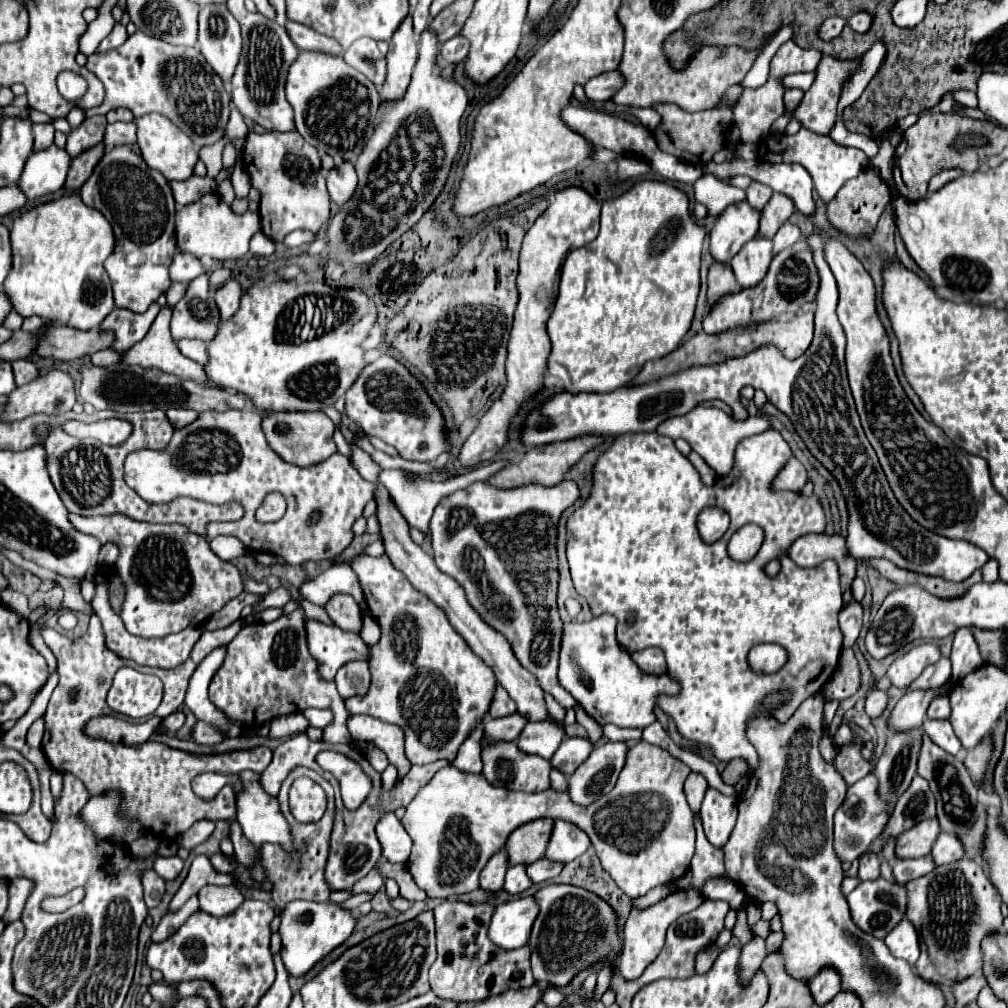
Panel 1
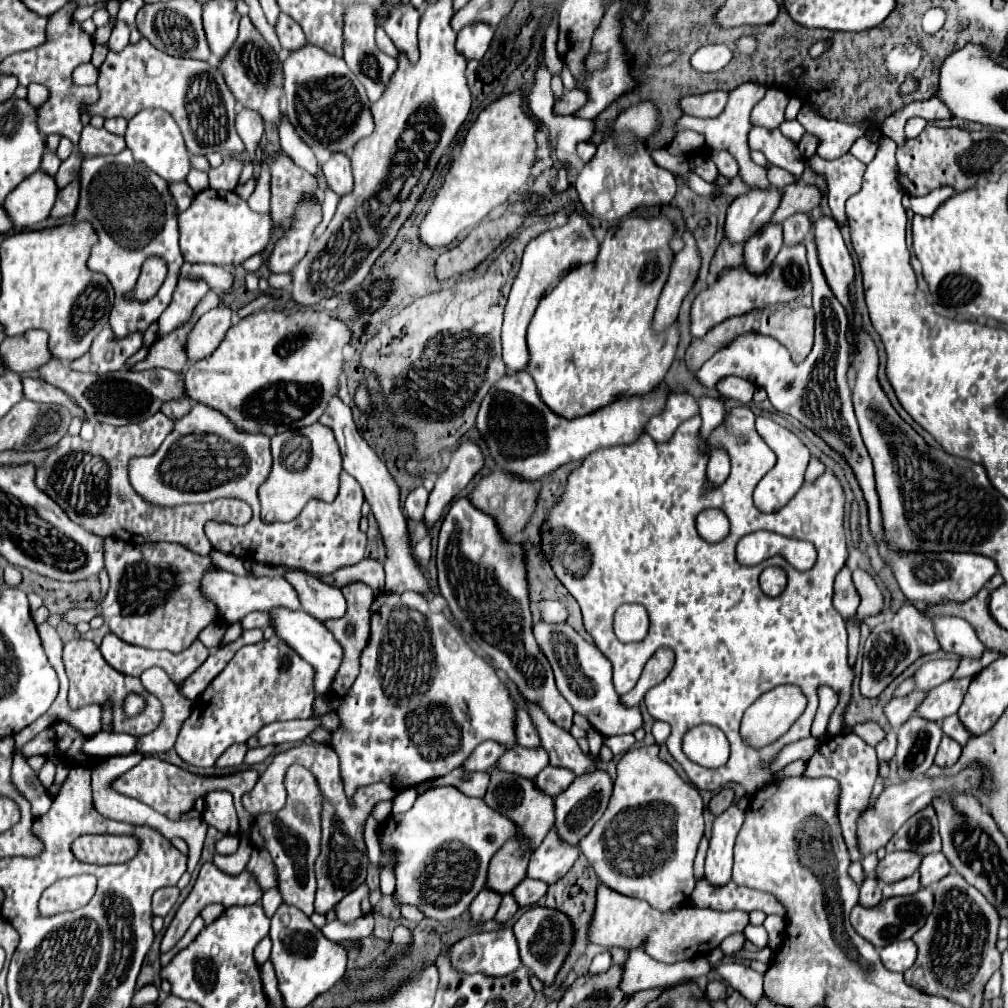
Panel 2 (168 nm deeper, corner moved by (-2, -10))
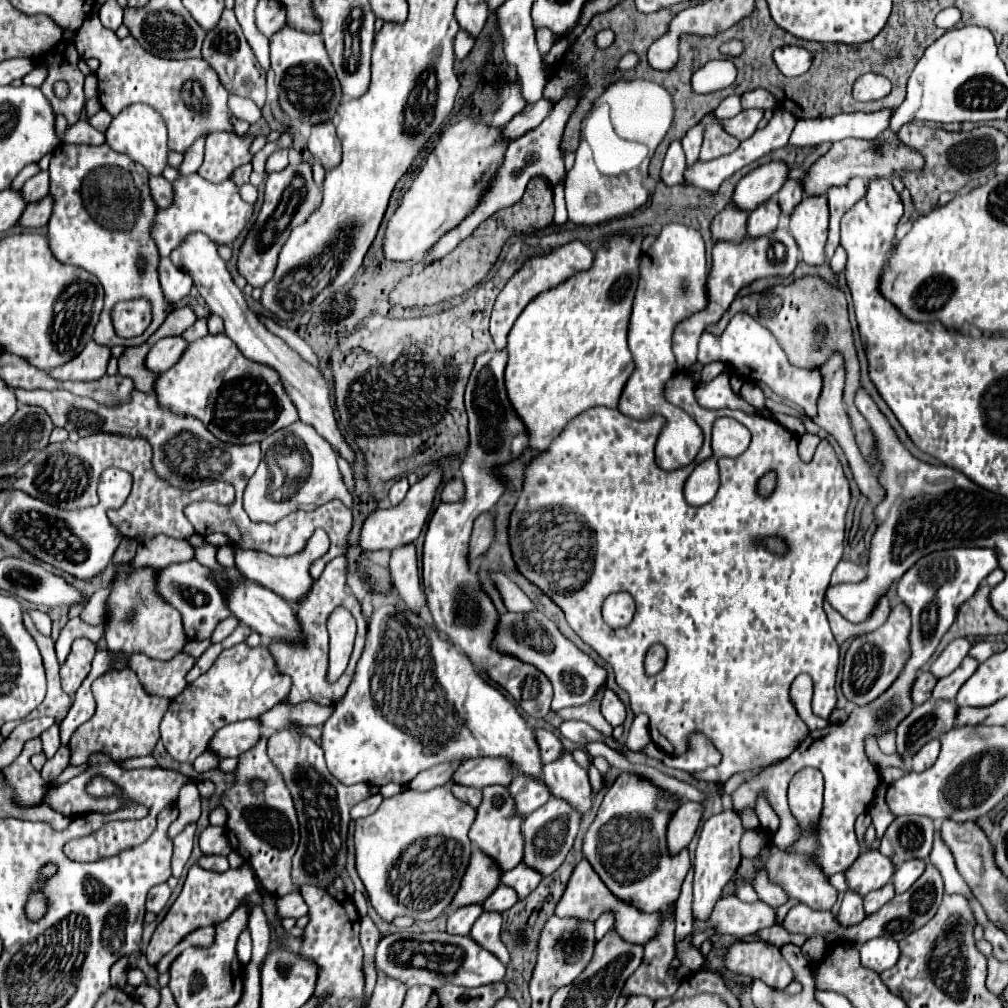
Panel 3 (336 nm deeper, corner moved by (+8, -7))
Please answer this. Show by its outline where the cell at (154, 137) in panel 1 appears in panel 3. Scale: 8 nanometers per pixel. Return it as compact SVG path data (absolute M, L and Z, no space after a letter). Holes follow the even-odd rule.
M134 104L124 108L110 124L110 128L106 130L106 144L120 152L130 156L134 162L142 164L152 176L162 176L164 168L168 166L168 132L166 132L166 124L164 118L158 116L158 112L154 108L150 108L148 104Z

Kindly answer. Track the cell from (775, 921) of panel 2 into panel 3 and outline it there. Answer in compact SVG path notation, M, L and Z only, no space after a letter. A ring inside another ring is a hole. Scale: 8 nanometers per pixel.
M764 940L742 942L740 946L730 946L724 952L726 968L748 974L750 978L760 978L772 988L784 988L794 980L790 966L786 964L780 948Z

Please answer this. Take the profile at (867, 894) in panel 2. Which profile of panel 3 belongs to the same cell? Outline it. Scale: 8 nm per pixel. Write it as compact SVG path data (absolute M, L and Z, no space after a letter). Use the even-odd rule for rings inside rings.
M848 890L844 894L844 900L842 900L842 906L840 906L840 912L838 912L838 920L842 920L842 924L858 924L858 920L864 920L864 898L854 892L854 890Z

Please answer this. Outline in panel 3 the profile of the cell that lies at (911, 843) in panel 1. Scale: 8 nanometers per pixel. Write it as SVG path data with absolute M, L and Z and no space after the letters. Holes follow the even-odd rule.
M866 850L858 860L846 870L846 880L852 890L866 896L872 890L882 888L892 880L896 866L880 850Z

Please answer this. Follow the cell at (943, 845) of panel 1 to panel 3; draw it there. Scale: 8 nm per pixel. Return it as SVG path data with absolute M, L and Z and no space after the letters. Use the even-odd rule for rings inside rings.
M908 860L906 864L896 868L896 874L892 878L896 892L906 892L926 870L926 862L924 860Z

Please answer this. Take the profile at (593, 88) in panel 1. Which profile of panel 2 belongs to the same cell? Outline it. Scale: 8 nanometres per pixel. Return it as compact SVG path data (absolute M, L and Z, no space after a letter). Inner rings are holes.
M572 89L572 91L564 91L564 95L560 99L556 99L552 113L554 115L572 115L576 109L580 109L584 103L588 101L586 93L582 89Z

